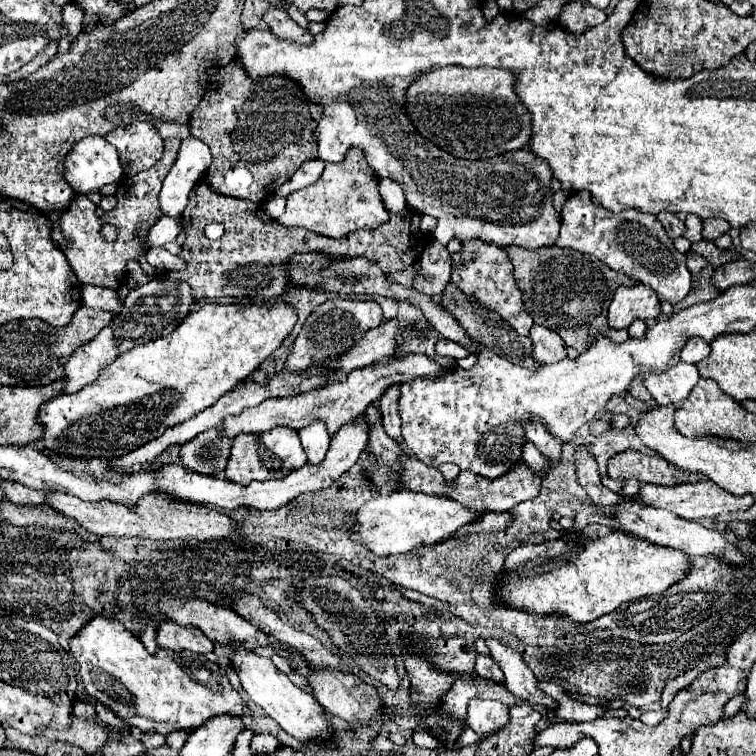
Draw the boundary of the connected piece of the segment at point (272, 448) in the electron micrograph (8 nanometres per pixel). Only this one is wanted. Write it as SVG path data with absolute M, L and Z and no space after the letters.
M272 428L268 432L248 432L240 434L232 440L232 458L228 458L226 466L226 478L238 484L250 484L252 480L274 480L284 478L292 470L306 464L306 456L302 450L302 444L298 440L298 432L292 432L292 428Z

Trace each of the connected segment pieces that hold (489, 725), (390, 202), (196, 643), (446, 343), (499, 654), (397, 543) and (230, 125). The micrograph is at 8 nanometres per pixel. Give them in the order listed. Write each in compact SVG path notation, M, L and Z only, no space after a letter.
M472 698L468 704L468 720L466 724L480 736L486 738L508 722L508 708L500 702L486 702L480 698Z
M388 178L380 180L378 190L380 190L380 196L382 196L384 206L386 206L388 212L398 214L398 216L404 216L404 212L408 212L408 204L406 204L406 198L404 198L404 192L394 180L388 180Z
M164 622L156 630L156 642L162 648L170 650L192 650L196 654L212 652L212 640L200 632L200 628L192 628L192 624L178 626L174 622Z
M440 338L436 342L436 352L440 356L448 356L448 358L454 358L454 360L462 360L462 358L466 358L470 354L468 348L460 346L460 344L452 342L452 340L446 340L446 338Z
M488 638L486 646L490 648L490 654L496 660L496 664L502 668L504 682L508 684L510 692L514 692L516 696L522 696L526 700L556 708L554 700L536 688L536 678L534 678L532 670L526 666L520 652L512 650L504 642L500 642L498 638Z
M400 490L392 496L376 496L358 510L358 534L354 534L354 540L364 544L378 556L402 554L418 548L420 544L432 546L454 538L460 526L472 524L472 520L478 520L478 516L484 516L484 510L464 508L464 504L452 500L450 496L432 496Z
M232 60L220 68L190 116L192 136L208 144L212 152L212 164L204 180L220 194L264 202L266 190L272 194L306 160L318 158L314 130L320 118L320 104L308 100L294 80L286 76L252 80L240 60Z

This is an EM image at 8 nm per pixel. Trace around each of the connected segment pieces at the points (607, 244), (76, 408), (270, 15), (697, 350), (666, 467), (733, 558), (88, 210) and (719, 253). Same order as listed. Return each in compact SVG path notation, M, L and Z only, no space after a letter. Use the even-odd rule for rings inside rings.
M576 192L566 200L560 216L562 226L556 242L558 246L596 256L612 270L624 272L634 280L648 284L662 302L670 300L676 304L690 292L692 276L686 268L686 256L674 248L672 238L664 232L656 214L646 214L636 208L614 214L594 204L588 192Z
M204 304L190 312L186 320L166 338L156 338L130 352L120 354L106 366L98 380L74 394L60 394L46 402L40 410L44 424L42 446L50 452L66 456L106 456L120 458L140 444L162 436L166 428L176 426L212 406L224 392L232 390L250 372L254 372L270 354L274 354L298 320L294 304Z
M272 8L264 14L264 20L268 22L270 30L276 32L276 36L298 42L298 44L312 44L312 34L298 26L282 8Z
M690 340L682 352L680 352L680 360L688 362L688 364L696 364L700 360L704 360L710 354L710 346L702 340Z
M624 450L612 456L608 460L608 476L614 480L636 478L640 482L662 484L662 486L696 482L702 478L700 474L676 468L672 462L664 460L662 456L646 456L636 450Z
M622 496L620 504L616 504L616 516L610 516L612 522L616 522L622 530L644 538L652 544L660 544L660 546L670 546L670 548L678 548L684 550L688 556L704 556L704 554L716 554L716 556L724 556L728 558L732 564L744 564L748 558L744 554L740 554L732 544L728 544L716 530L704 528L698 522L692 520L684 520L668 510L660 510L660 508L652 508L646 504L636 504L636 500L632 500L632 496Z
M166 140L164 146L166 146L164 156L150 170L144 170L136 176L120 178L118 190L116 190L118 204L114 210L104 212L104 214L100 212L100 216L98 216L94 202L90 198L86 198L86 194L78 194L74 198L74 202L62 212L62 216L60 216L60 228L64 234L64 248L62 250L64 250L64 256L68 258L70 266L72 266L74 274L78 276L78 280L82 284L98 284L104 288L118 288L120 284L126 282L126 272L128 272L126 264L130 260L138 260L140 256L146 256L146 252L150 250L146 244L148 232L162 218L158 194L160 194L164 176L170 172L172 164L176 162L180 142L178 140ZM104 222L118 226L118 230L120 230L118 240L106 242L100 236L100 228Z
M700 240L696 244L692 244L692 252L694 254L700 254L702 258L706 258L714 268L726 264L726 262L732 262L732 260L740 260L742 256L736 254L736 252L728 252L728 250L720 250L714 242L708 242L708 240Z

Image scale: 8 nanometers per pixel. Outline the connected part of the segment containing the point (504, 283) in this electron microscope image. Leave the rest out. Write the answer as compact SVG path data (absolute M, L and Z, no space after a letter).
M470 240L462 244L462 250L458 254L452 254L450 282L456 284L468 298L476 298L484 306L496 310L520 336L528 336L534 322L532 322L532 316L524 310L522 294L512 276L512 264L500 246L486 244L482 240Z

